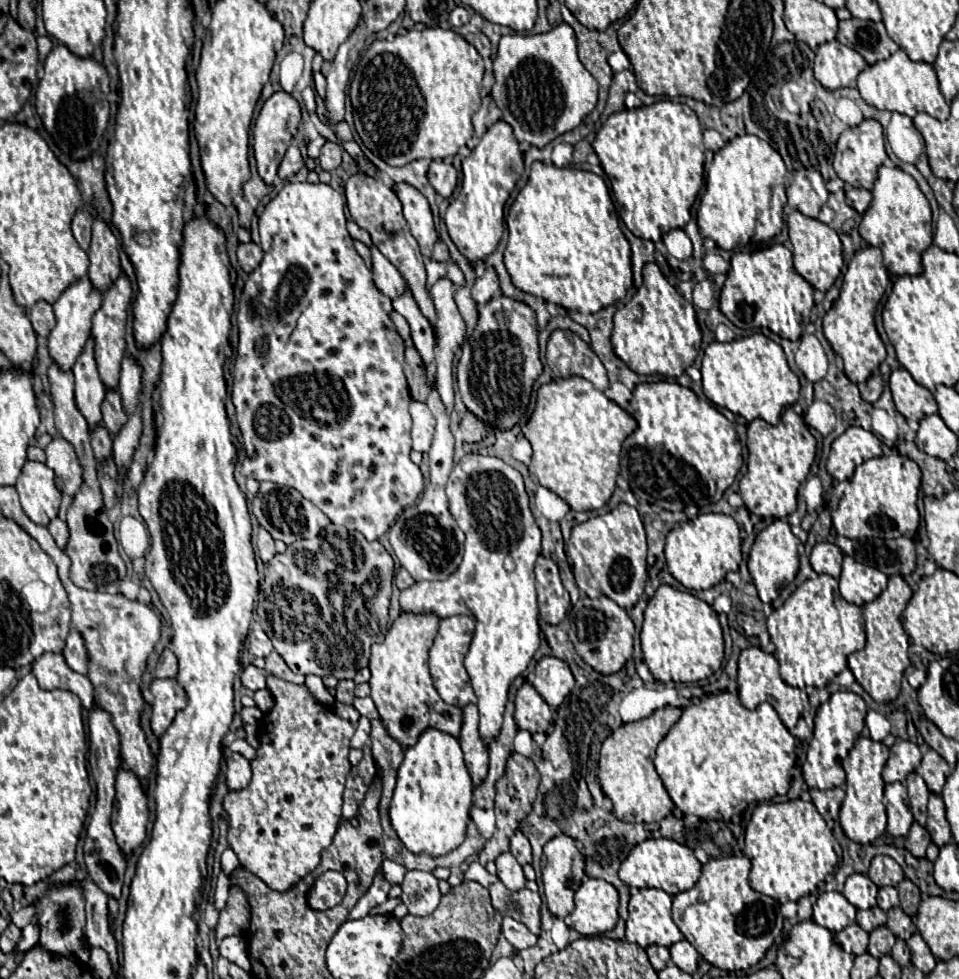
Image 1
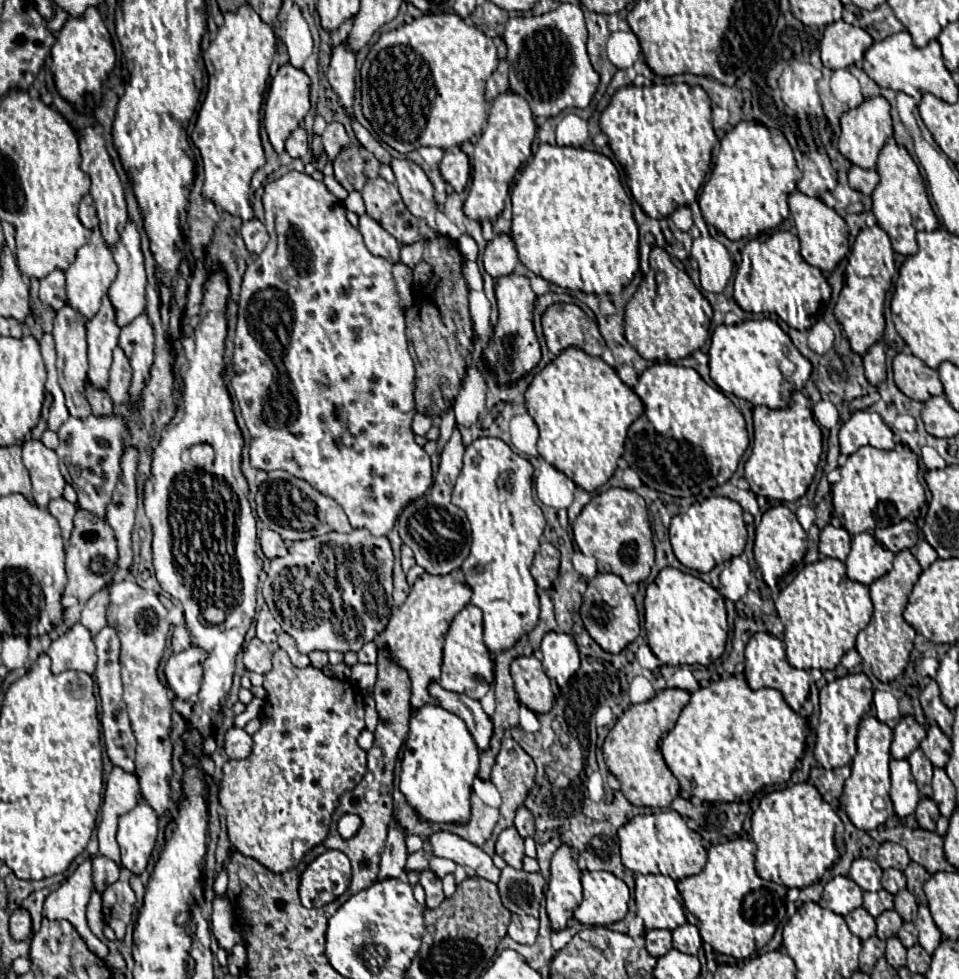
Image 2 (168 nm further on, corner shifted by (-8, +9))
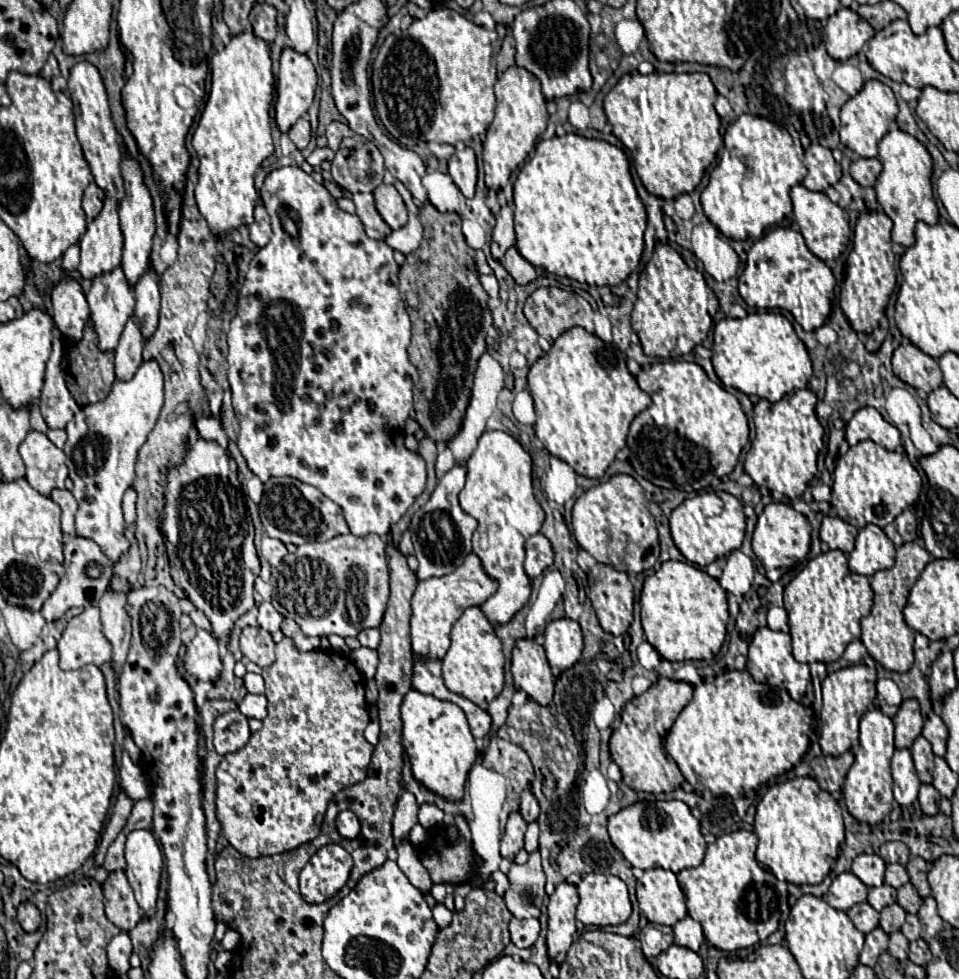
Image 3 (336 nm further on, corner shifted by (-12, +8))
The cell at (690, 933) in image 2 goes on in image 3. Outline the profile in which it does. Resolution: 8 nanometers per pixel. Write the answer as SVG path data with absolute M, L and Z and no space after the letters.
M692 917L680 919L672 929L674 929L674 943L676 943L676 945L688 947L688 949L692 949L692 951L698 951L698 947L700 947L702 941L704 941L702 927L700 927L700 923L696 923Z

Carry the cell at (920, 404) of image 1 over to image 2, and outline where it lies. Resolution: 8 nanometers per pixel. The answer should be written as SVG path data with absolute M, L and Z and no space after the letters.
M902 352L894 358L892 364L896 386L912 400L926 402L932 396L942 396L942 382L938 372L928 368L922 360L912 356L910 352Z

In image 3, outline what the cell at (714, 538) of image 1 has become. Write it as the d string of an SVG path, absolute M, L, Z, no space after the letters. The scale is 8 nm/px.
M714 491L686 499L670 515L670 531L676 547L690 563L698 567L706 567L718 557L726 557L730 551L740 549L744 541L744 529L746 517L742 503L726 491Z

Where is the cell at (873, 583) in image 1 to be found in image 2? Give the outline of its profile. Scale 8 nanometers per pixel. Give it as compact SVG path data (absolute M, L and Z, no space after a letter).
M862 532L852 540L852 550L846 558L846 572L850 580L870 586L892 570L892 560L892 552L884 550L872 534Z

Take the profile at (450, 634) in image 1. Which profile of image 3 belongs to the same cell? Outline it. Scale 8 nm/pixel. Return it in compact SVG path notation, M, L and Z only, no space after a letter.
M468 607L452 627L452 645L442 659L442 677L452 693L470 699L476 705L490 703L500 695L504 685L504 655L502 643L494 633L494 625L480 607Z

